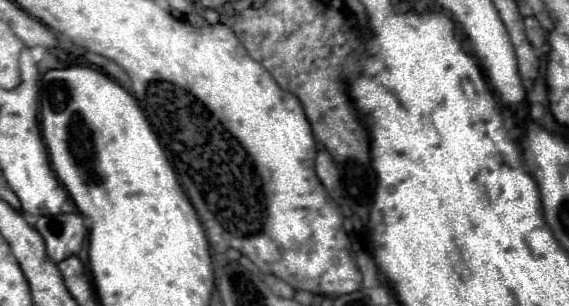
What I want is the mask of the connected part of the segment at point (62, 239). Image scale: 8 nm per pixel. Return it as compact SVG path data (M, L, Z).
M80 214L42 216L36 220L34 228L44 238L46 254L54 262L60 262L68 256L78 254L86 236L86 226Z

